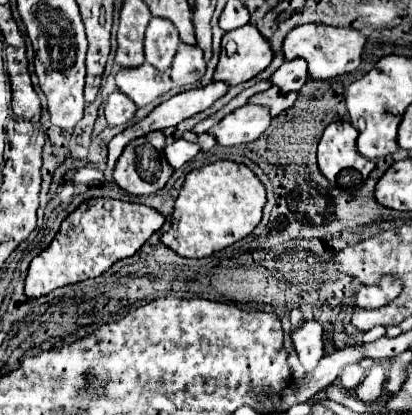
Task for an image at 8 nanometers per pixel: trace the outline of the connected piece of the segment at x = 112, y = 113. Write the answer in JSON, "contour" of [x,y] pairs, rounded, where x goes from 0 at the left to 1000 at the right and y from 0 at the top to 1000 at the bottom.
{"contour":[[[279,217],[274,227],[265,227],[260,246],[255,246],[255,284],[265,294],[265,304],[289,304],[303,299],[323,284],[333,255],[313,231],[299,231],[289,217]]]}

